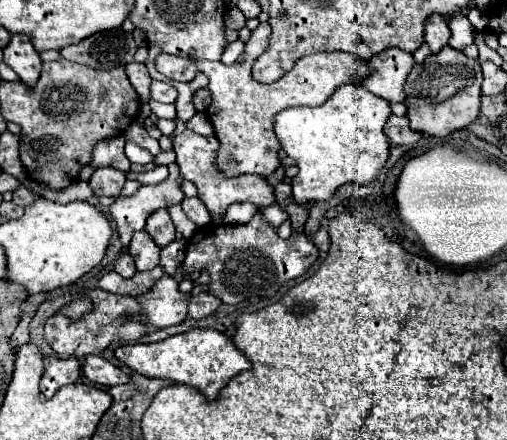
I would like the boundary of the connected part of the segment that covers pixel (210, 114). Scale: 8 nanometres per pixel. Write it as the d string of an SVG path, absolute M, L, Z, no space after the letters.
M259 23L259 27L251 31L251 39L245 43L243 61L241 63L237 61L233 65L204 59L191 61L167 53L160 53L157 59L157 69L173 80L189 82L199 72L205 73L209 79L207 89L211 91L211 103L205 109L205 115L215 129L215 137L221 143L217 163L227 175L255 173L261 177L269 177L281 165L277 159L279 141L273 131L275 115L287 107L321 105L333 95L333 91L339 85L353 81L355 75L363 79L369 73L365 61L359 61L347 53L319 51L301 57L293 65L293 69L275 83L259 83L251 77L251 67L268 47L269 35L271 35L269 23Z

